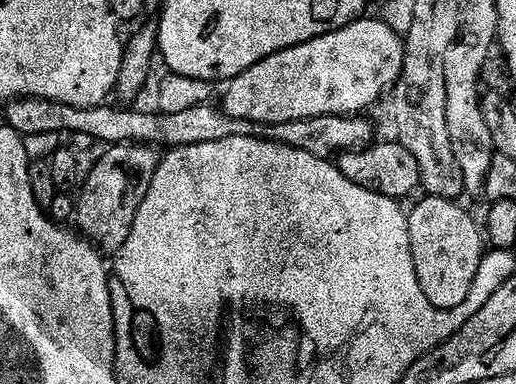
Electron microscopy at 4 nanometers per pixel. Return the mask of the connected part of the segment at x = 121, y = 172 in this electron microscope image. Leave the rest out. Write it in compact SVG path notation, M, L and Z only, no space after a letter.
M128 143L126 145L112 145L88 168L87 178L82 187L79 188L74 198L75 214L74 224L78 232L86 237L92 245L98 247L104 254L114 255L119 248L129 239L129 231L133 227L133 219L149 191L149 183L153 183L153 175L157 171L161 160L160 154L150 145Z

